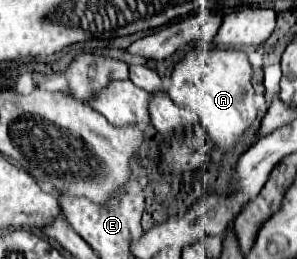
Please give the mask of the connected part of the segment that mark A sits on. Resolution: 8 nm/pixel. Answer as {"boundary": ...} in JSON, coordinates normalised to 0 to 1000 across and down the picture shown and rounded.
{"boundary":[[[650,181],[623,220],[589,251],[576,290],[576,328],[562,344],[569,375],[596,398],[603,421],[636,421],[670,452],[670,475],[697,498],[704,529],[731,552],[717,622],[737,622],[744,575],[785,568],[798,537],[845,490],[845,467],[865,444],[852,398],[845,336],[845,243],[832,205],[798,189],[724,189],[724,181]]]}

